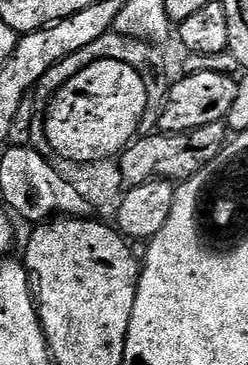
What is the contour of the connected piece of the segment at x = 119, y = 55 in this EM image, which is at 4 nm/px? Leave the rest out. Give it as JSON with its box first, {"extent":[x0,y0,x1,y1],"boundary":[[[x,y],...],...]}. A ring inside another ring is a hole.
{"extent":[26,31,172,158],"boundary":[[[109,31],[101,39],[98,39],[97,42],[90,43],[89,46],[82,47],[81,50],[68,55],[66,59],[62,59],[61,63],[56,63],[54,67],[46,71],[45,75],[42,75],[42,79],[38,81],[30,97],[32,119],[31,127],[28,128],[26,134],[26,141],[28,140],[27,144],[30,149],[37,151],[38,154],[46,158],[53,156],[45,129],[49,101],[74,75],[78,75],[80,71],[84,71],[92,63],[105,61],[106,59],[114,59],[115,62],[124,62],[127,66],[134,68],[134,71],[138,72],[138,75],[141,76],[142,83],[145,84],[146,88],[146,109],[143,111],[142,123],[139,124],[138,135],[148,136],[157,132],[160,125],[162,107],[165,105],[165,99],[168,98],[172,82],[172,79],[166,75],[164,52],[159,46],[152,45],[148,41],[130,39],[129,37],[122,36],[121,33]]]}

